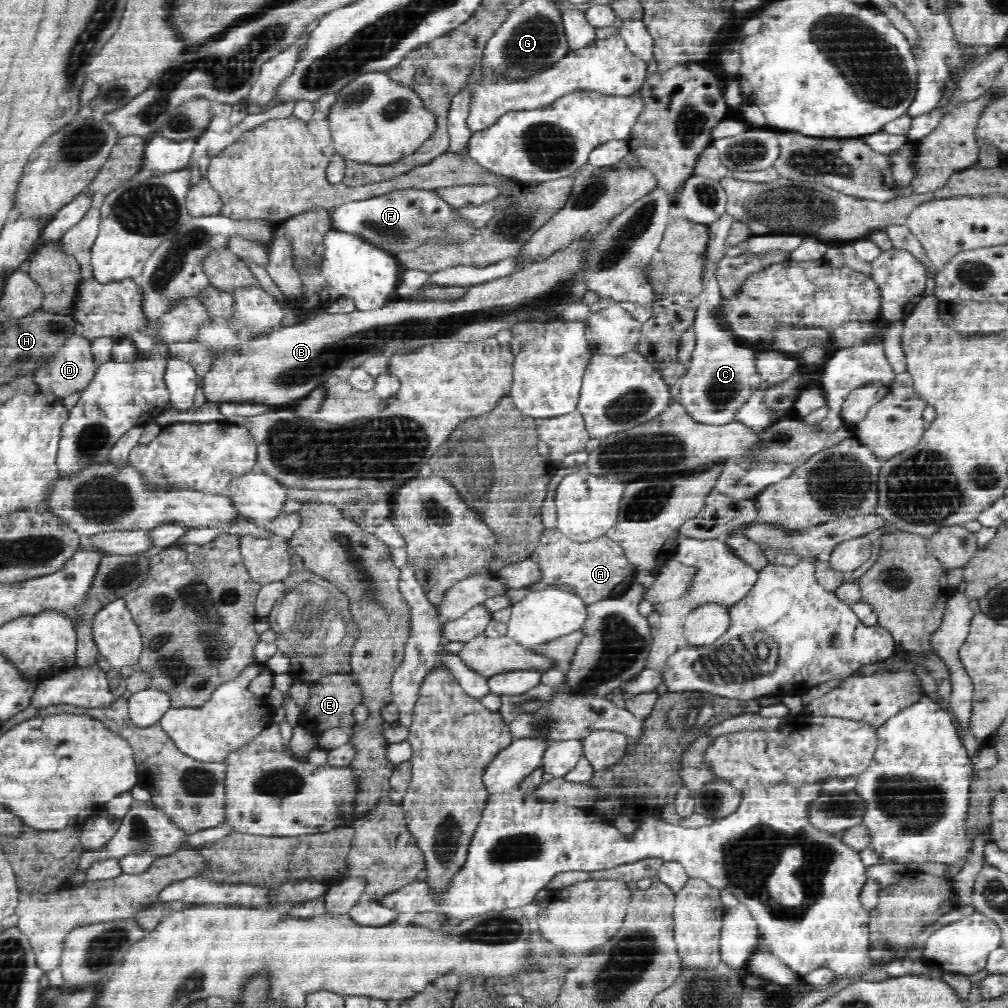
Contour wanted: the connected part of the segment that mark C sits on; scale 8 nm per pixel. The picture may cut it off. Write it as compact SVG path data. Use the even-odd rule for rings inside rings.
M723 214L715 223L708 225L708 240L704 252L704 286L699 297L699 305L693 322L695 346L687 371L680 377L682 385L682 405L686 406L694 420L712 426L728 424L735 420L738 408L749 400L754 390L761 384L760 375L755 367L756 350L748 347L729 328L724 318L725 298L722 296L718 280L719 264L728 257L730 245L727 243L734 220Z

